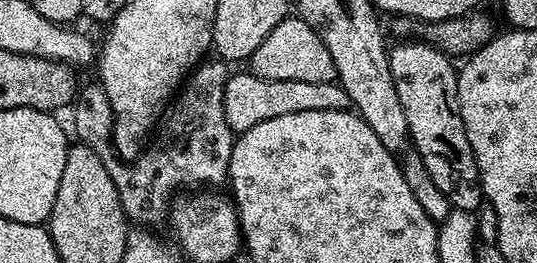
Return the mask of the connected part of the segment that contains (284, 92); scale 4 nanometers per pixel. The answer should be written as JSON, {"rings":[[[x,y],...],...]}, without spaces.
{"rings":[[[251,73],[233,74],[224,86],[224,112],[229,129],[241,133],[253,129],[262,121],[284,117],[302,110],[349,110],[348,94],[339,82],[322,81],[270,81]]]}

